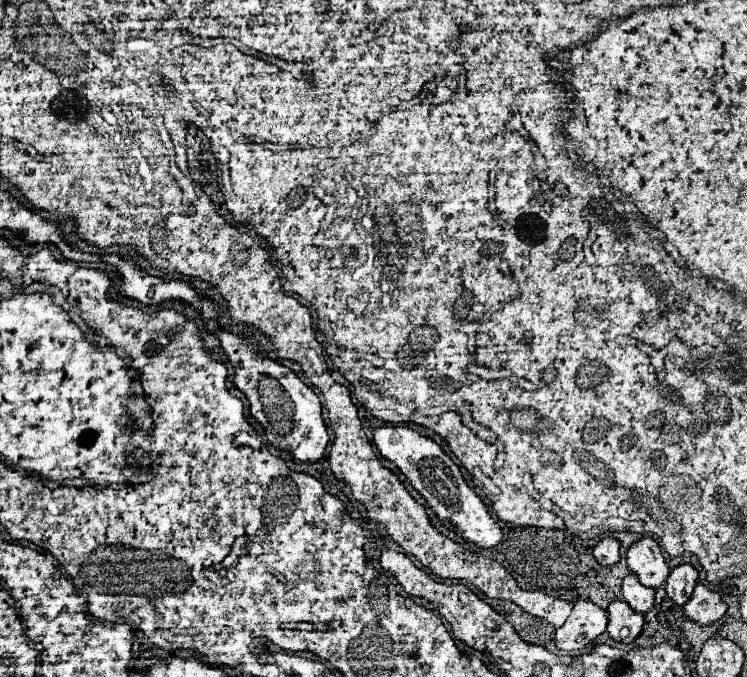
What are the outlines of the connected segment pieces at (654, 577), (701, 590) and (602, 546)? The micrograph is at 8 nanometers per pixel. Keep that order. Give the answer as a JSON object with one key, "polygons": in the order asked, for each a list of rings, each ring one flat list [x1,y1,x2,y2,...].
{"polygons":[[[643,538,629,548,627,566,643,586,653,590,663,586,671,572,659,544,653,538]],[[697,584,695,594,683,606,683,612,689,620,693,620,701,626,709,626,709,624,717,622,719,618,723,618,723,614,727,612,727,604,721,600,721,596,717,592,709,590,703,584]],[[603,538,595,548,593,548,593,556,601,566,613,566,619,562,621,554,619,554,619,542,615,538]]]}

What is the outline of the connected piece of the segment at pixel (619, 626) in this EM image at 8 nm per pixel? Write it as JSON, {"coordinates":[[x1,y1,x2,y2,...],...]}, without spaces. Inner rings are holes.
{"coordinates":[[615,600,611,602,611,608,607,608,609,612,609,634,615,642,625,642,631,644,643,630,643,616,635,614,627,602,623,600]]}

